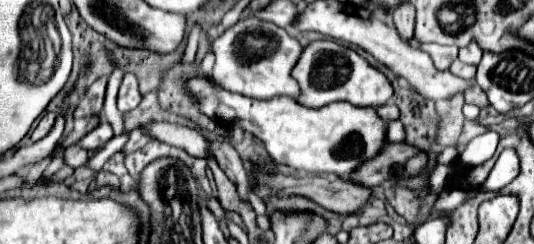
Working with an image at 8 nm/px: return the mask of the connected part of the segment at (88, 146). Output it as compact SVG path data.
M100 122L92 132L88 132L88 136L84 136L84 140L80 140L78 146L84 148L84 150L94 152L94 150L98 150L100 146L104 146L112 136L114 136L112 126L110 126L108 122Z

